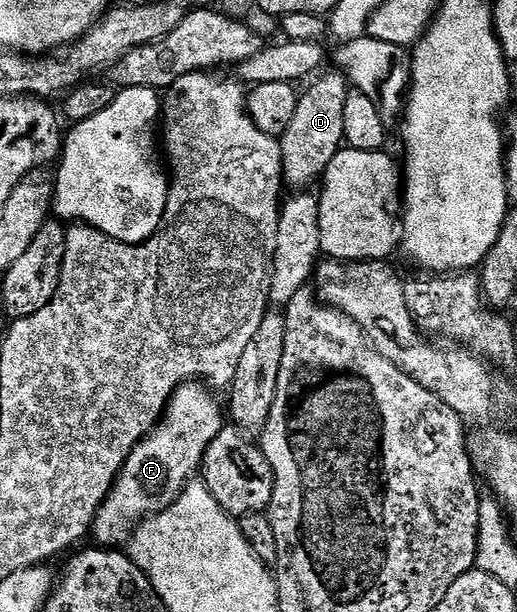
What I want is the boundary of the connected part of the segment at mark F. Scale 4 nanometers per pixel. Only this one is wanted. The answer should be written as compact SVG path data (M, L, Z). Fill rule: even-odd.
M185 381L166 404L166 411L154 430L134 448L114 486L98 509L92 526L92 537L102 547L122 547L131 533L148 517L164 512L186 489L202 468L202 460L216 435L224 427L224 405L217 401L209 384Z

